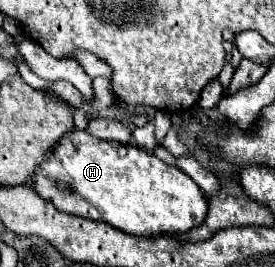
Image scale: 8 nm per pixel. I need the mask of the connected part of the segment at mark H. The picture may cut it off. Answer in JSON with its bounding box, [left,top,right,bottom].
[26,129,208,237]

